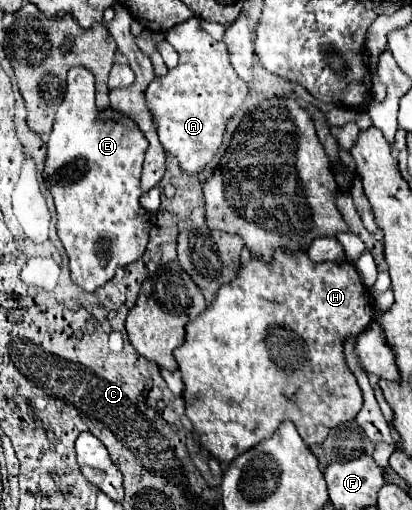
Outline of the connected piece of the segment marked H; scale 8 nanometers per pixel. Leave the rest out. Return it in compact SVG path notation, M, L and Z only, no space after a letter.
M274 249L274 257L270 261L262 261L262 257L252 257L250 261L240 265L238 277L234 281L222 285L222 289L218 289L212 305L206 307L202 311L202 315L198 315L196 319L192 319L186 325L186 343L174 351L174 357L176 357L180 373L182 373L182 381L184 381L186 415L194 425L194 433L198 435L200 445L204 449L208 449L208 453L212 457L216 457L218 461L230 463L238 455L242 455L244 451L248 451L250 447L260 443L262 439L268 439L278 429L278 425L286 419L290 419L296 425L296 429L298 429L300 437L306 441L306 445L322 443L326 439L326 435L330 433L330 427L336 427L340 423L354 419L358 415L358 411L362 409L364 399L362 399L362 391L360 391L360 385L358 385L354 373L346 365L344 341L348 337L360 335L366 329L366 325L372 321L372 315L374 315L372 297L368 297L368 291L358 275L354 263L348 263L348 261L344 261L344 263L314 263L308 259L306 251L286 253L286 249Z

